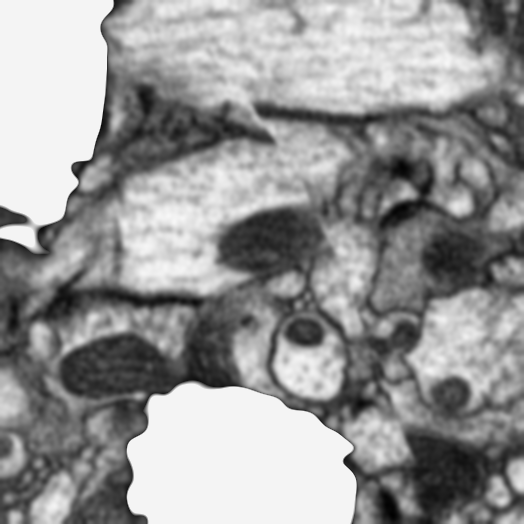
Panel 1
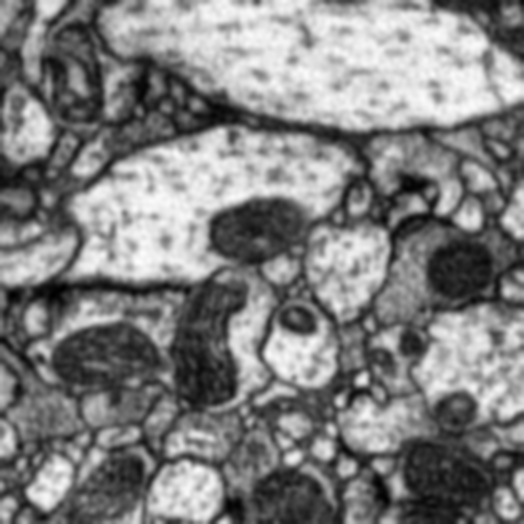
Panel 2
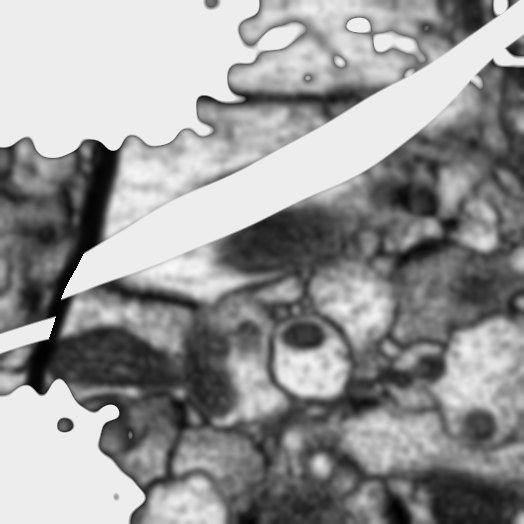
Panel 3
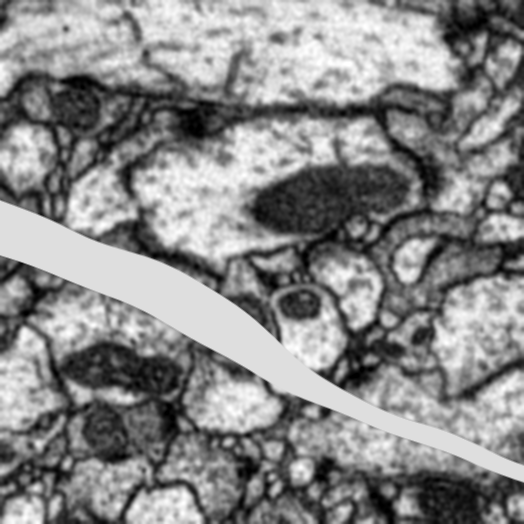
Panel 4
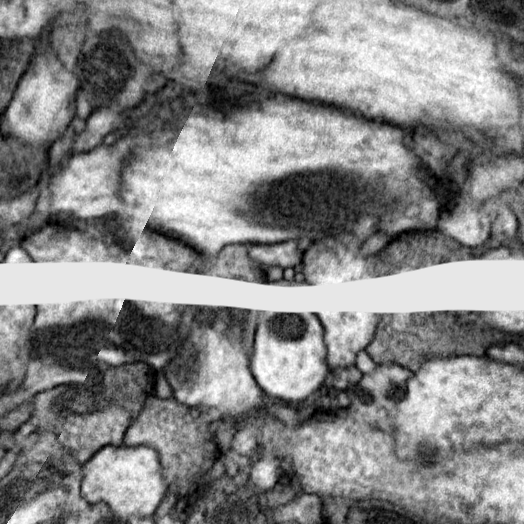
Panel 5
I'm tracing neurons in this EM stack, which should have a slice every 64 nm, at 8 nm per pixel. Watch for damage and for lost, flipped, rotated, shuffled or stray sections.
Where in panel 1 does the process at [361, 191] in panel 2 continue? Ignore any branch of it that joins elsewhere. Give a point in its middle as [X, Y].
[348, 201]

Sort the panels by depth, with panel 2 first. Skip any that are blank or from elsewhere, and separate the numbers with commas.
2, 1, 3, 5, 4

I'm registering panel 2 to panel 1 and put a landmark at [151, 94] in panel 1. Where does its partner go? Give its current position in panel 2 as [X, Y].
[144, 81]

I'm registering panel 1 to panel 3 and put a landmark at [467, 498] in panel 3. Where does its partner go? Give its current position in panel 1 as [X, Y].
[441, 464]

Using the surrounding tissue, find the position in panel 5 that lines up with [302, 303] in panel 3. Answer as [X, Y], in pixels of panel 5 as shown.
[296, 269]

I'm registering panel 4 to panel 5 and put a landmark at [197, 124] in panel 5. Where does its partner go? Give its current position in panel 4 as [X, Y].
[172, 148]

